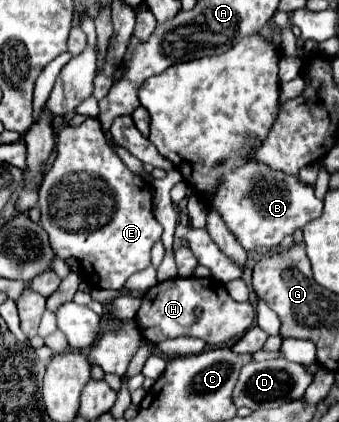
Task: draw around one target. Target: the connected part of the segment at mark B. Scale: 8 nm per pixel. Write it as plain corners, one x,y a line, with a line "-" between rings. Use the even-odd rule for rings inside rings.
255,34
247,36
223,54
173,64
165,72
145,80
145,84
139,88
139,102
149,110
151,116
151,144
183,174
191,186
195,186
199,194
203,194
205,202
223,216
225,224
245,250
279,246
287,234
303,228
309,220
319,218
323,212
323,202
315,196
313,188
299,182
297,176
273,172
265,164
249,160
257,150
257,144
267,136
279,112
279,60
279,46

